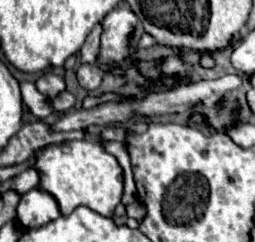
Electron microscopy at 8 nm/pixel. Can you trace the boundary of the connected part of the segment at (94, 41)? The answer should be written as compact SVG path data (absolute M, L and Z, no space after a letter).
M96 25L92 29L92 33L86 37L82 49L80 49L80 61L82 63L94 63L96 61L96 55L98 55L98 47L100 47L100 33L102 33L102 27Z

